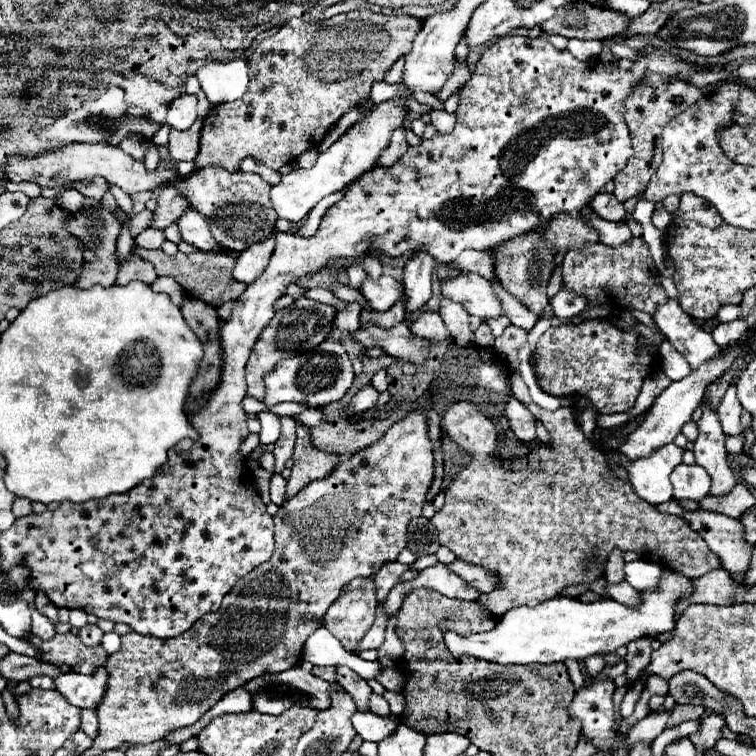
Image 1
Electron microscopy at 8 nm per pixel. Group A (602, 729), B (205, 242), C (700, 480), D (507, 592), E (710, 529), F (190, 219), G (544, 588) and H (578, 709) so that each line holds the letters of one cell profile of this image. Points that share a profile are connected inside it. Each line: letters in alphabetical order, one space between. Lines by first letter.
A H
B F
C
D G
E

